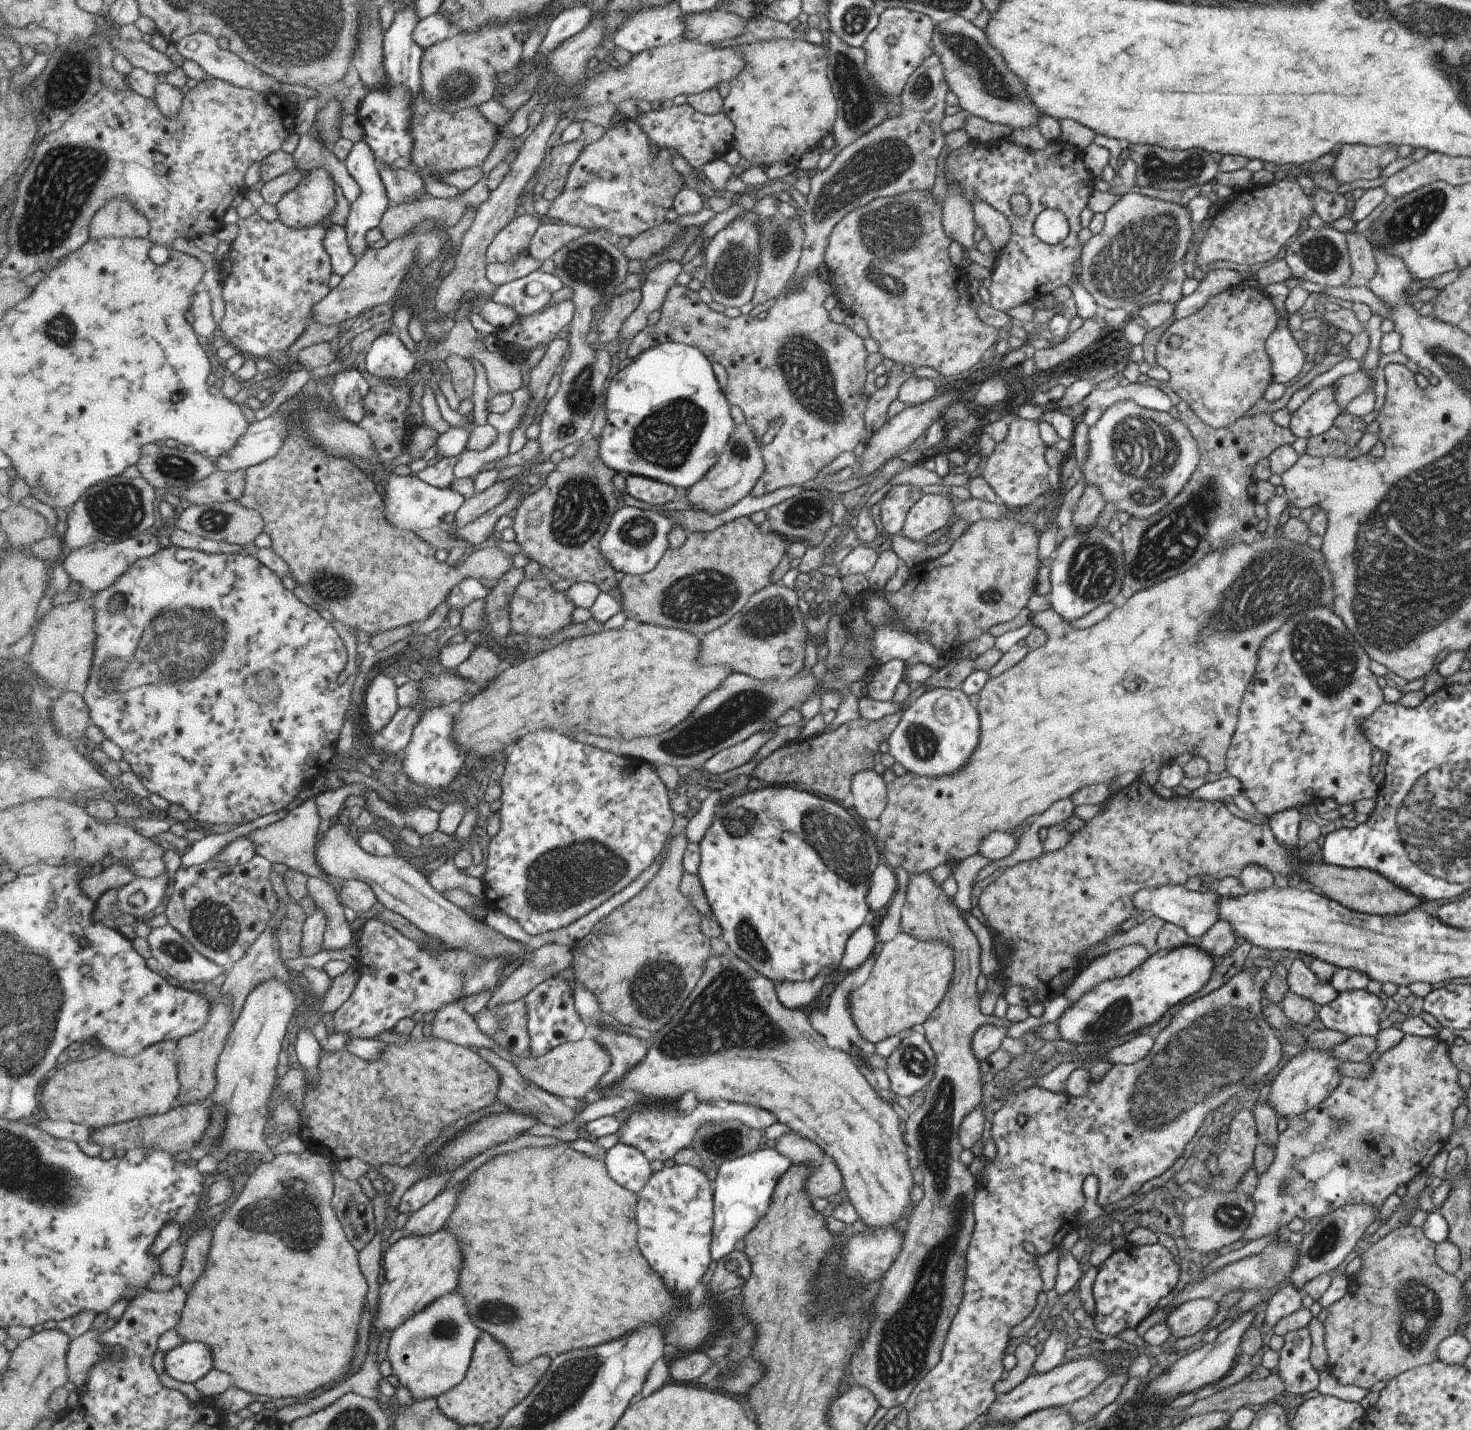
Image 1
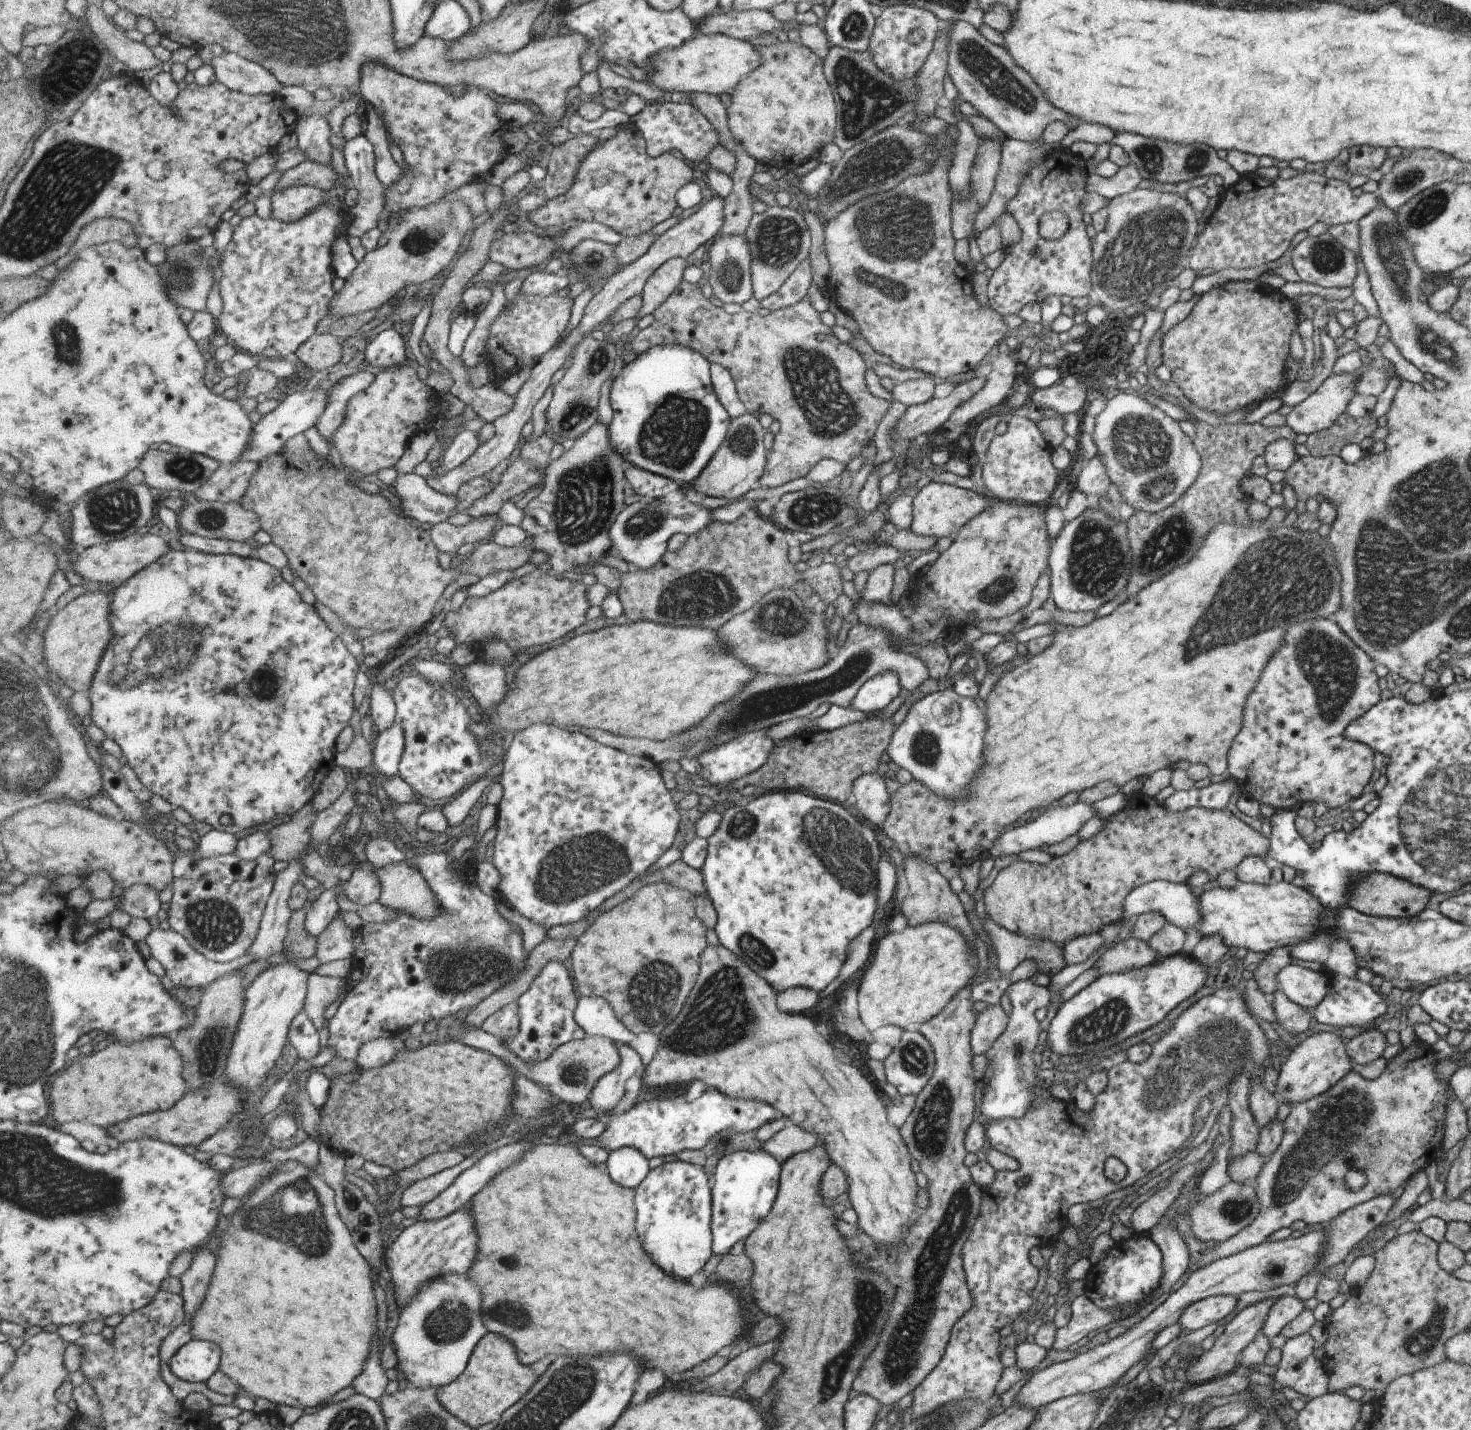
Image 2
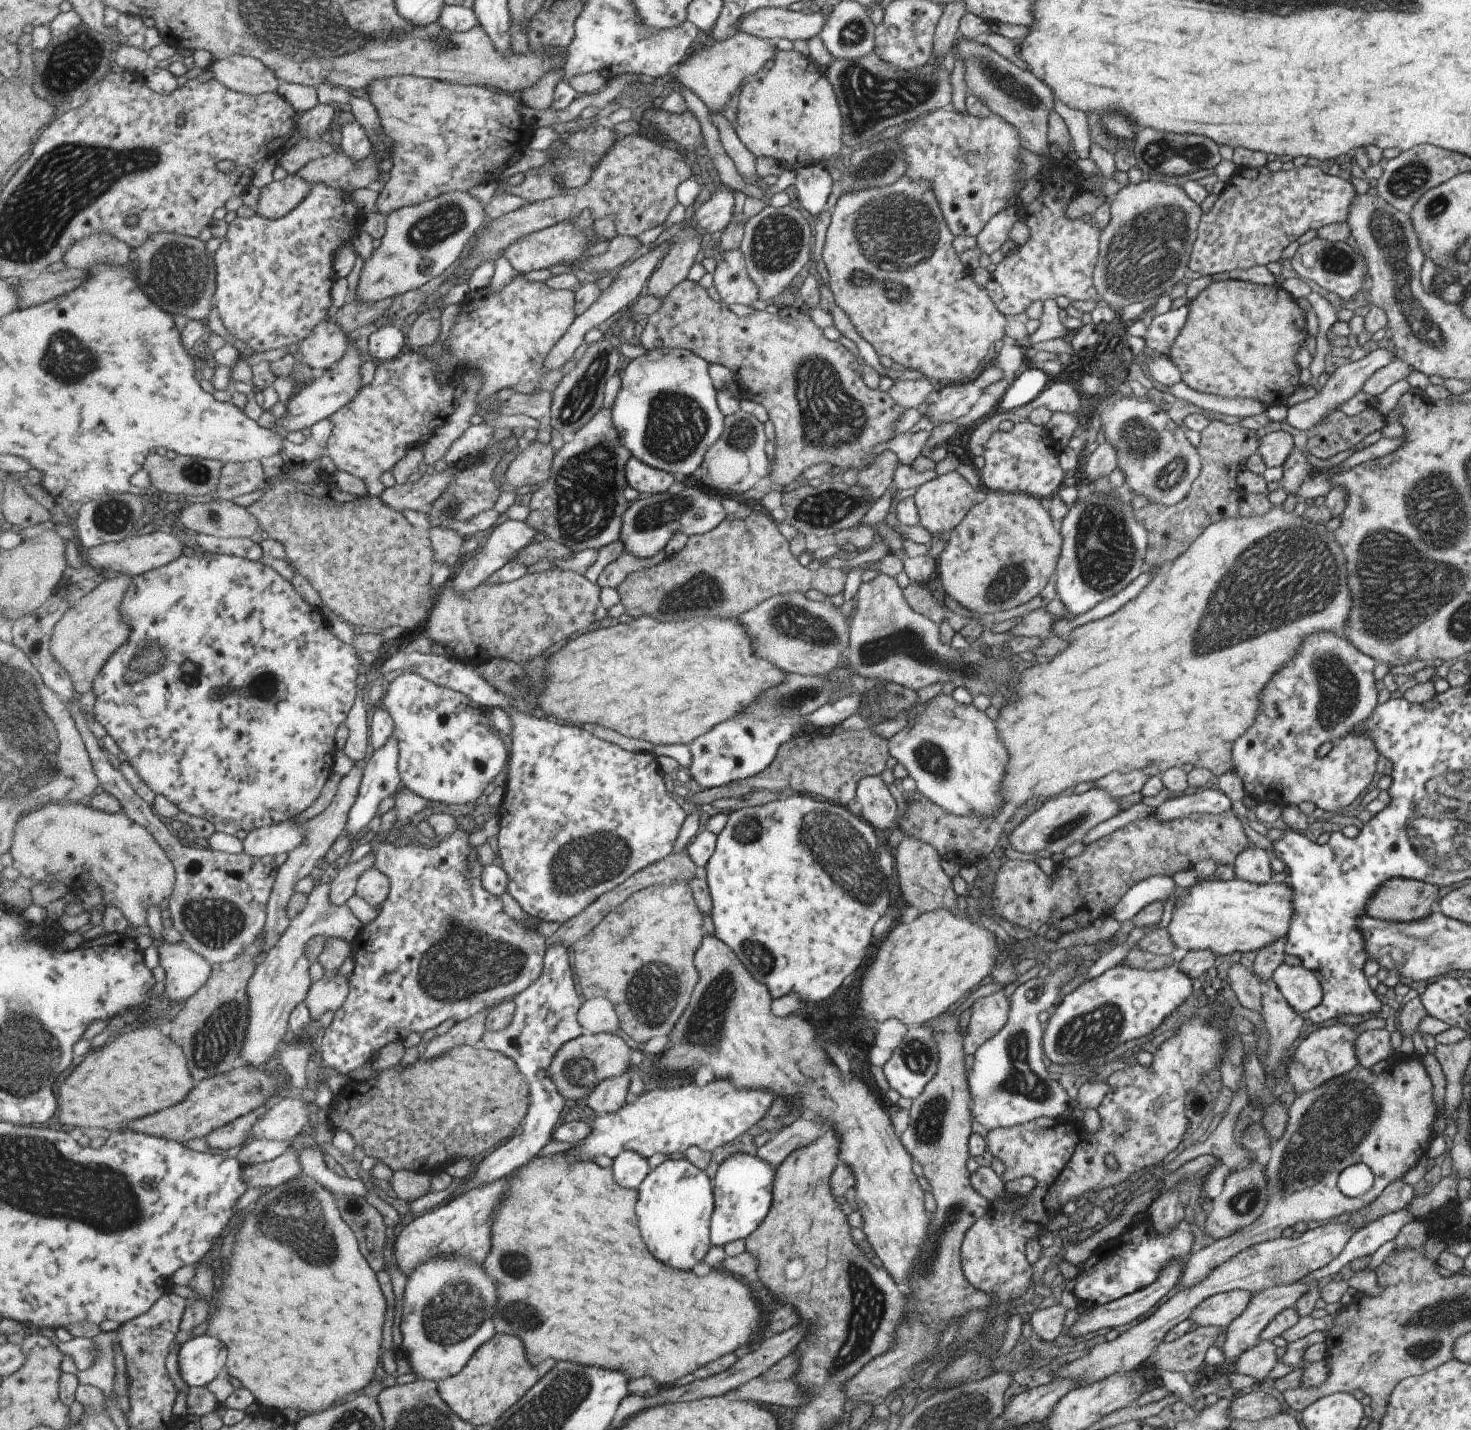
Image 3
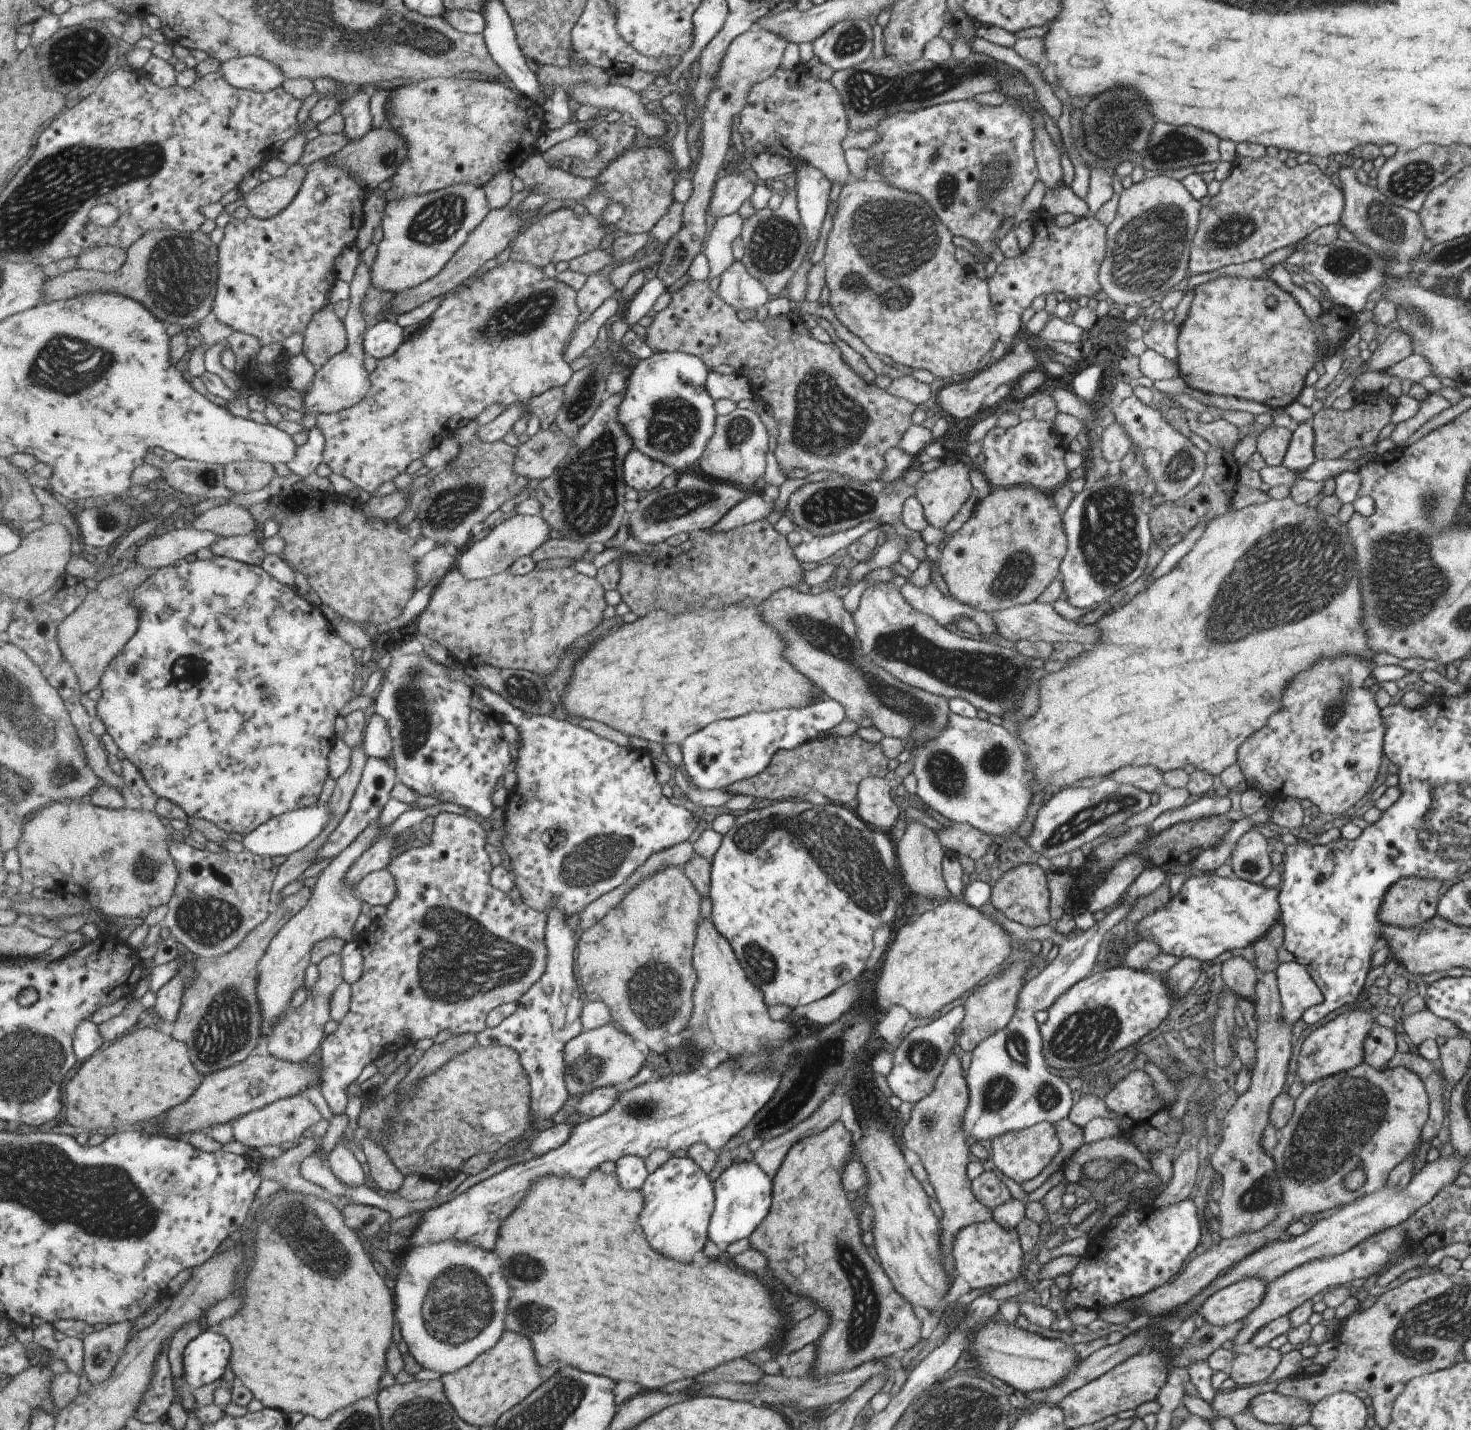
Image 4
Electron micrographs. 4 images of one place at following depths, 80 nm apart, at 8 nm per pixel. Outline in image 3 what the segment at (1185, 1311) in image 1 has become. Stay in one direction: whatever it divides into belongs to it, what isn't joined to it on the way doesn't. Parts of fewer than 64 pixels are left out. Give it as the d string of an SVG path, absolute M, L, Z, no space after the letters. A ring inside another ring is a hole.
M1229 1291L1210 1296L1201 1301L1187 1319L1193 1322L1193 1327L1224 1329L1229 1321L1243 1312L1251 1296L1247 1291Z

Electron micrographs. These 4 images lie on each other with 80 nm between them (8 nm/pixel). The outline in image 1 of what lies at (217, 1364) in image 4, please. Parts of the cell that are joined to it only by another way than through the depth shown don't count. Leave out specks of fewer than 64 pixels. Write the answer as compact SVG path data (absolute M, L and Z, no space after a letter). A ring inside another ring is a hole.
M183 1342L165 1354L164 1370L181 1382L195 1384L215 1368L212 1348L203 1342Z

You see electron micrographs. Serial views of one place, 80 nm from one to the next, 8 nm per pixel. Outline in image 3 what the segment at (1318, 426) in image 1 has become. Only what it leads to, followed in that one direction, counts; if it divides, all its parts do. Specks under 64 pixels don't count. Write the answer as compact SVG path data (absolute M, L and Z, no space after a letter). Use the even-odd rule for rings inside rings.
M1377 349L1370 354L1366 354L1358 361L1346 363L1333 371L1329 371L1329 374L1326 374L1322 379L1321 388L1316 391L1312 398L1286 408L1284 422L1289 424L1291 428L1306 431L1319 425L1325 416L1330 412L1339 411L1338 409L1344 402L1347 402L1354 394L1361 391L1366 378L1369 378L1378 368L1384 367L1393 358L1395 356L1388 354L1384 349Z

